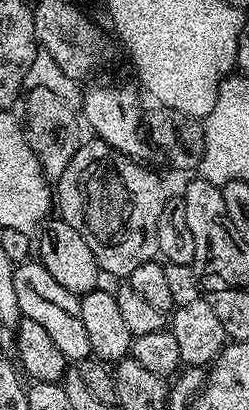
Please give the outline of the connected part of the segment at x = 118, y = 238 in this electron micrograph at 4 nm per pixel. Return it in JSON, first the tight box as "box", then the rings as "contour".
{"box":[56,138,168,278],"contour":[[[90,138],[90,141],[79,143],[72,160],[56,180],[56,212],[84,242],[92,249],[99,269],[110,276],[129,278],[136,266],[155,259],[159,255],[156,242],[156,222],[160,222],[160,210],[164,210],[168,199],[162,180],[142,162],[128,157],[108,146],[103,140]]]}

